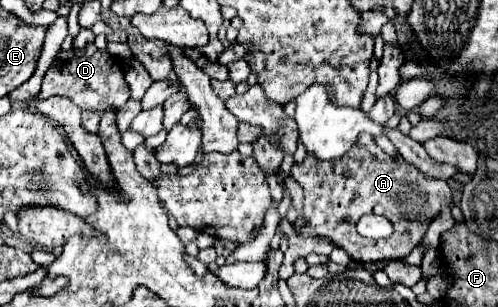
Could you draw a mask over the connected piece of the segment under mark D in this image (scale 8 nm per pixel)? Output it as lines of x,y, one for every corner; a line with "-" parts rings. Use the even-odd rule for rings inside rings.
85,45
85,49
71,49
67,53
59,51
55,63
47,69
39,97
45,99
53,95
69,97
75,105
79,105
83,111
83,129
89,133
97,133
103,111
109,107
125,105
125,101
131,97
131,91
125,81
123,61
105,51
99,51
95,45

